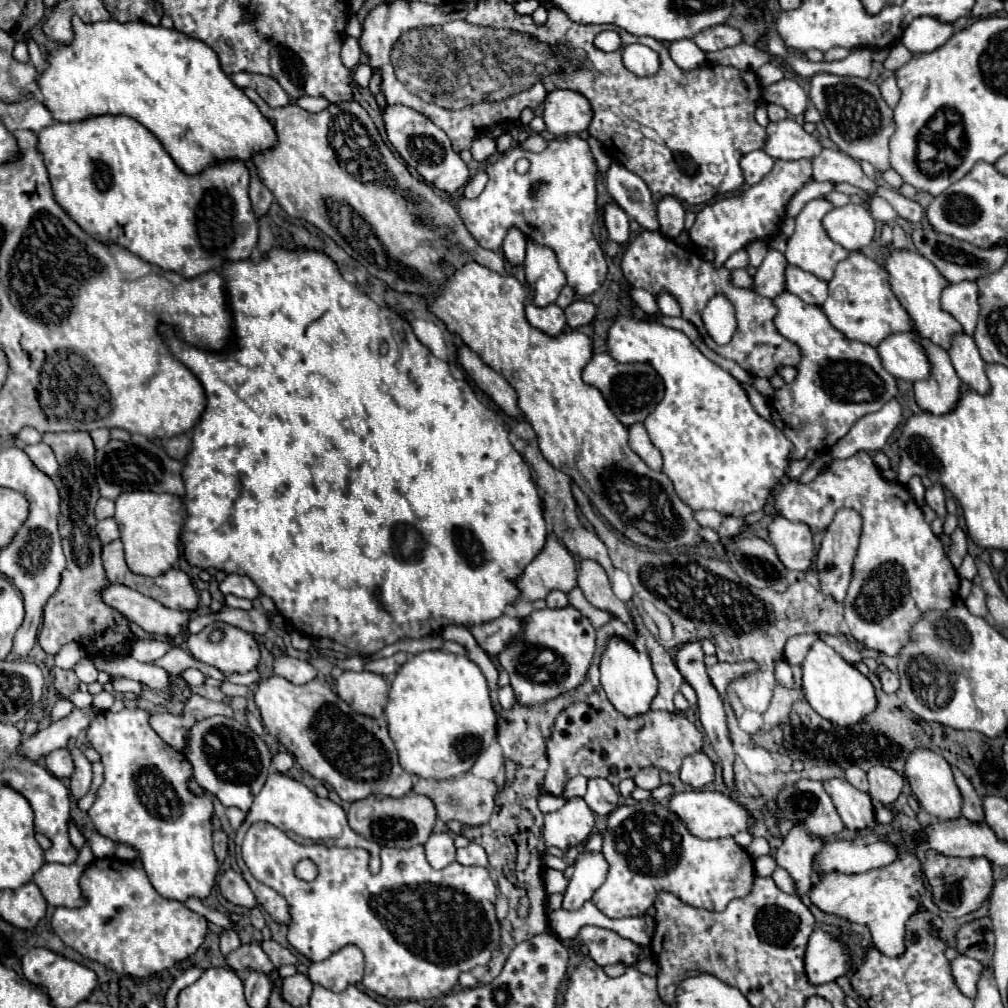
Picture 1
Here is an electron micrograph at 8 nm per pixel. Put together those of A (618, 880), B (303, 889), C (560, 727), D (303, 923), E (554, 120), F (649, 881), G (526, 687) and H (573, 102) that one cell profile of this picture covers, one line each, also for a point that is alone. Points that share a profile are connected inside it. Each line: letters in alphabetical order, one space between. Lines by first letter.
A F
B D
C
E H
G

